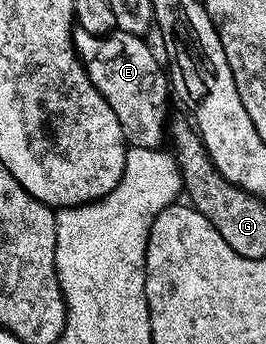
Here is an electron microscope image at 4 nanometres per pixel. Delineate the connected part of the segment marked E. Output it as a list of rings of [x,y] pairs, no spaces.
[[[80,28],[73,32],[73,46],[77,55],[95,88],[107,100],[107,104],[111,104],[111,112],[119,116],[126,143],[156,150],[167,138],[171,79],[162,59],[153,55],[152,48],[145,41],[139,34],[114,32],[102,36]]]

